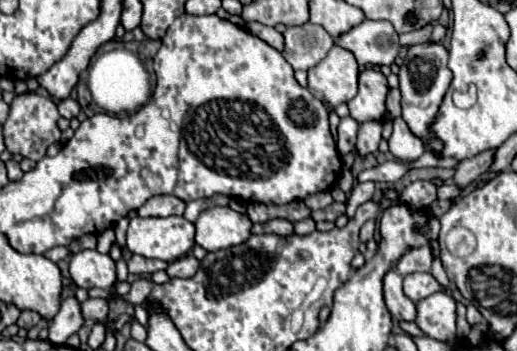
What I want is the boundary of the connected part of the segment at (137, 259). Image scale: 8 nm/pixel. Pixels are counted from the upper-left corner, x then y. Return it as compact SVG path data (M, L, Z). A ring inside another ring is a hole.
M133 255L127 261L127 265L129 265L129 273L135 273L135 275L151 275L153 271L159 271L159 269L167 267L165 261L147 259L147 257L141 257L141 255Z

